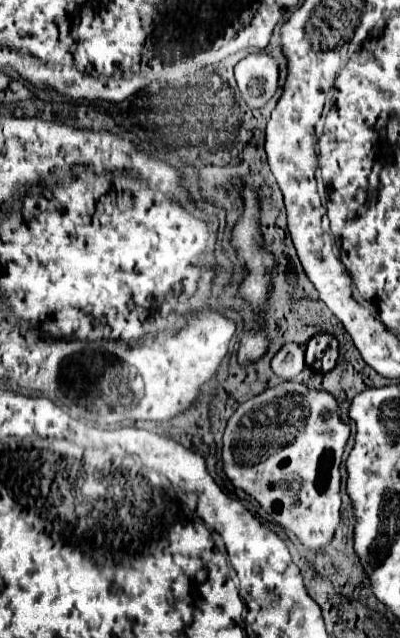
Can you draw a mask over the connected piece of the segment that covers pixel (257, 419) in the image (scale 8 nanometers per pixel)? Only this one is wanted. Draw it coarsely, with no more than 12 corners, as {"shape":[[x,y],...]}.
{"shape":[[329,391],[241,403],[223,469],[309,549],[339,525],[349,433]]}

